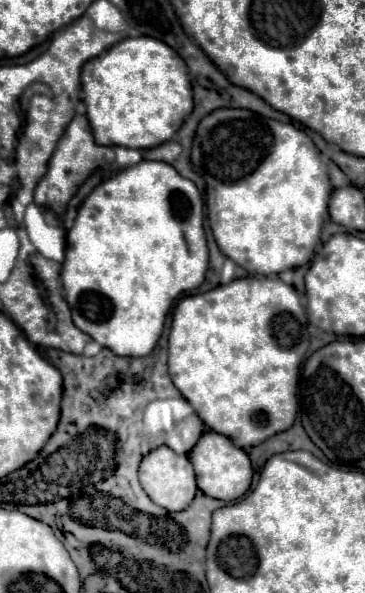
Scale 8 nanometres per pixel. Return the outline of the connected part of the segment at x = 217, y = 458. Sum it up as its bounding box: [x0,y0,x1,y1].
[190,431,252,501]

